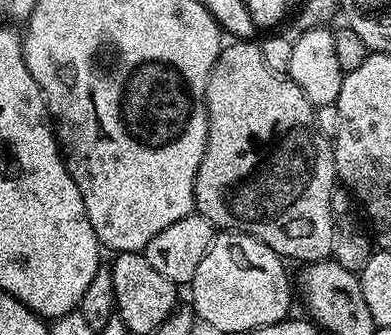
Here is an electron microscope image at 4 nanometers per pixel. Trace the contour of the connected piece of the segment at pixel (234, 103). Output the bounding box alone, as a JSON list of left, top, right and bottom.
[194,40,336,263]

